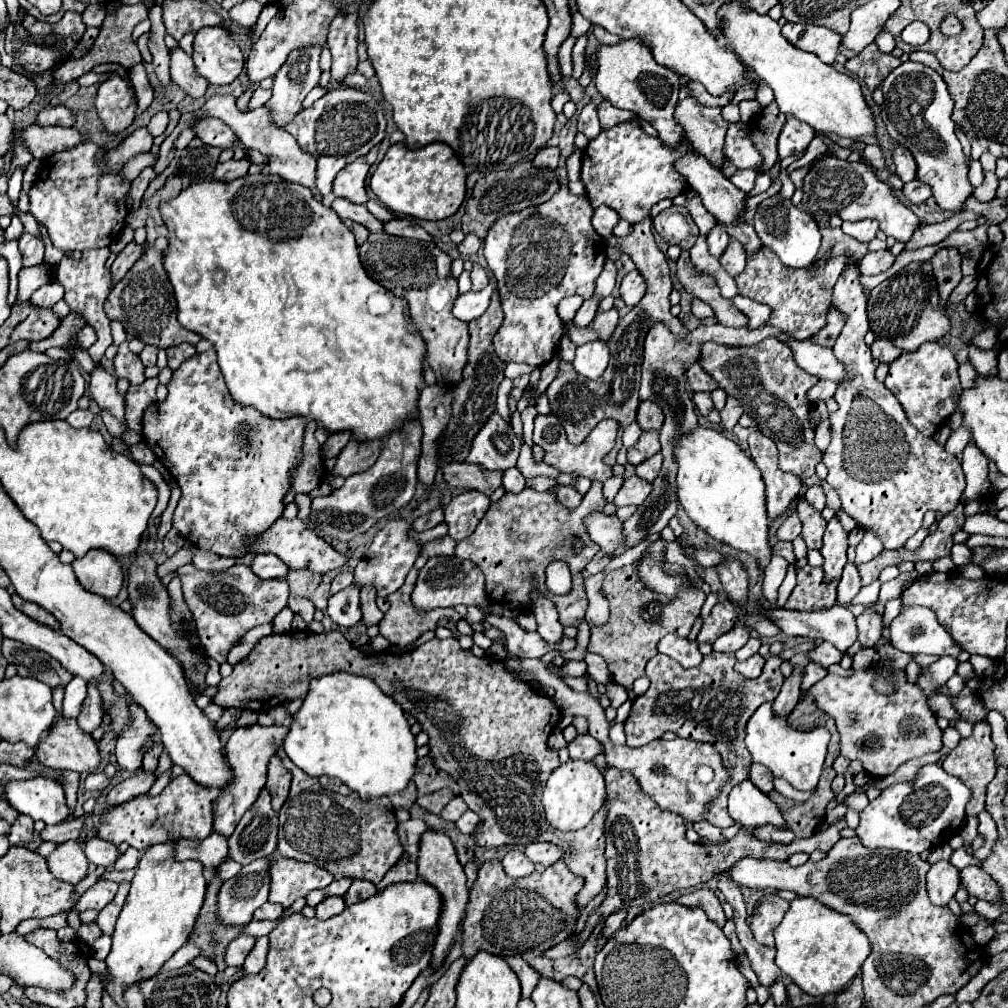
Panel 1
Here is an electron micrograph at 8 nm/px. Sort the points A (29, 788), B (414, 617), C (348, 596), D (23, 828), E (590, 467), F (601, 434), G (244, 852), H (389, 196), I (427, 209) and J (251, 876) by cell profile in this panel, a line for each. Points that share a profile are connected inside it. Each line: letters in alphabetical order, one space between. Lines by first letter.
A
B
C
D
E F
G
H I
J

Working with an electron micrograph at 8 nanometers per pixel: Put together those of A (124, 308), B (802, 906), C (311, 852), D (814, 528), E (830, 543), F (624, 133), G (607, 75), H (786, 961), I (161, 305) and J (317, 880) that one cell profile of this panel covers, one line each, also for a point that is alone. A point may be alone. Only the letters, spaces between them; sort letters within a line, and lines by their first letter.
A I
B H
C
D
E
F
G
J

